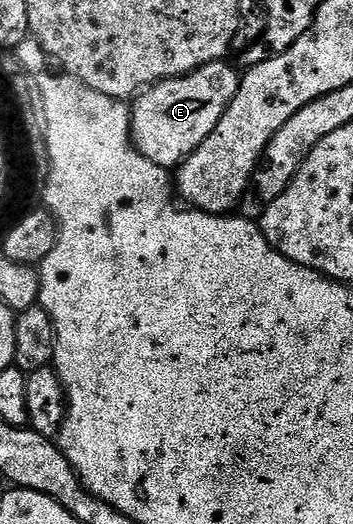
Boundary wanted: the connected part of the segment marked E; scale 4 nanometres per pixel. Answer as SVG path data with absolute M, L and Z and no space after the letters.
M217 60L186 76L153 84L132 104L130 135L134 147L144 154L144 158L156 162L156 166L177 169L208 138L208 134L216 130L220 118L224 118L224 110L228 110L232 98L236 98L239 79L239 69L234 69L230 62Z

